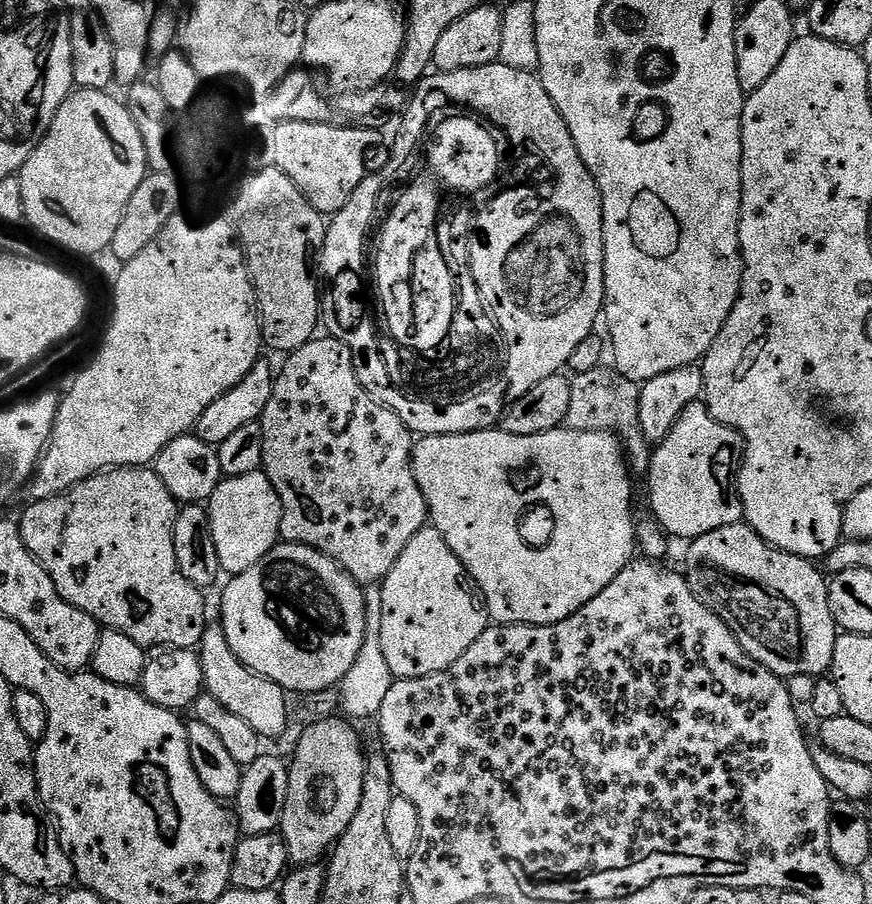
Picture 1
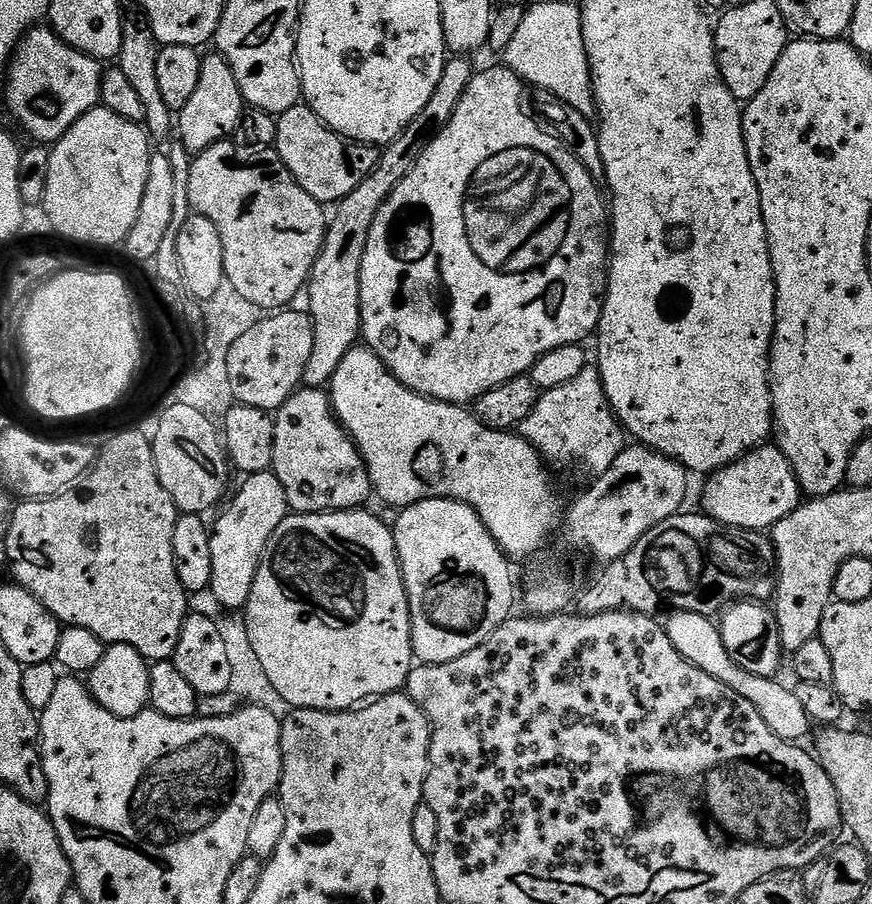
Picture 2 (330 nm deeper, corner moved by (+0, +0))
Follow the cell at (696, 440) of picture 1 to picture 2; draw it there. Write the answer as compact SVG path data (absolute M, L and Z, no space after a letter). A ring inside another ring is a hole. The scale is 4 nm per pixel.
M765 442L733 464L711 473L704 484L704 497L699 507L709 516L728 528L745 530L770 530L779 520L786 518L802 503L800 483L792 469L792 463L775 443Z

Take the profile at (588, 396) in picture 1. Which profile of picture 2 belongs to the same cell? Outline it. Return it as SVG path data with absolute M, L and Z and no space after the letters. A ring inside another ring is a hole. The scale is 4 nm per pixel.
M596 366L584 368L582 374L562 386L554 386L554 390L541 392L540 400L534 410L530 410L530 416L522 421L518 432L539 452L541 460L552 466L561 464L564 468L585 472L588 478L610 470L614 458L626 447L626 433L608 405L600 369Z

